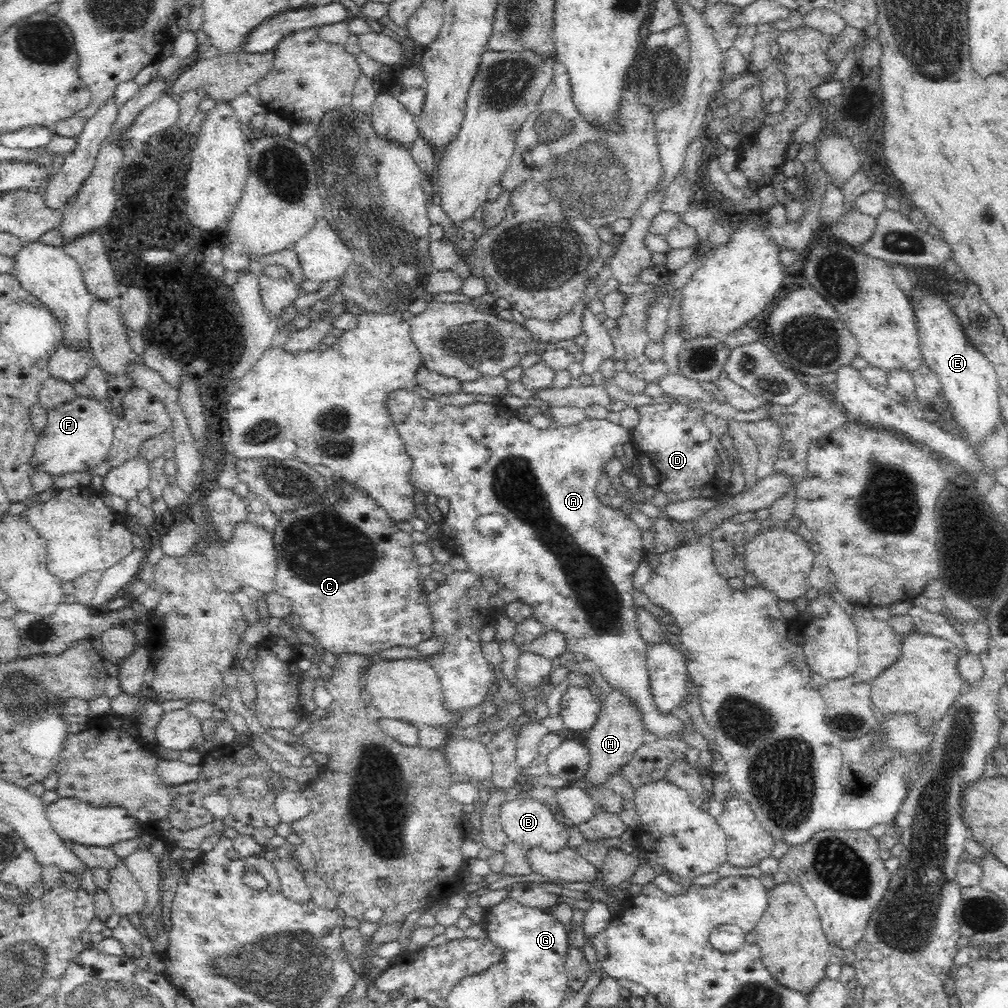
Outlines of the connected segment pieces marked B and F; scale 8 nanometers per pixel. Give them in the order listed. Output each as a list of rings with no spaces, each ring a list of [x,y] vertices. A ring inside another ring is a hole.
[[[510,797],[509,800],[499,801],[497,805],[499,816],[503,820],[503,830],[510,842],[520,843],[524,846],[544,849],[546,852],[556,852],[568,847],[569,836],[564,825],[555,818],[555,814],[543,803],[531,798]]]
[[[76,396],[67,403],[60,403],[47,413],[44,435],[40,435],[36,440],[34,452],[26,464],[30,478],[36,471],[42,471],[50,477],[85,471],[105,460],[114,440],[115,427],[120,419],[112,412],[110,402],[107,400],[98,402],[96,399]]]

